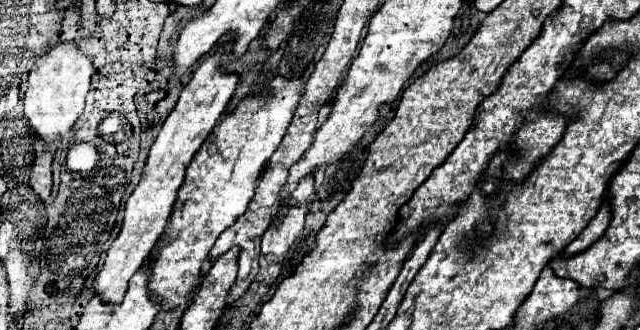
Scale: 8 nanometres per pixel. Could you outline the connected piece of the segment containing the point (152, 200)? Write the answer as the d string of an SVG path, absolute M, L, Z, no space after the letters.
M215 53L205 63L199 65L193 79L181 91L181 97L179 97L175 109L169 113L155 143L149 149L149 157L143 167L141 181L135 187L135 191L131 193L131 197L127 199L121 233L111 243L107 257L105 257L105 265L97 273L97 277L91 285L95 297L99 297L103 303L119 305L123 301L129 279L145 263L145 259L153 251L157 239L161 237L161 233L167 225L167 219L171 217L173 203L177 199L177 189L181 187L181 183L185 179L187 165L191 163L193 155L199 151L199 147L203 145L207 135L213 131L213 127L221 119L221 115L237 87L235 73L229 73L229 75L221 73L219 57L221 57L221 53Z

